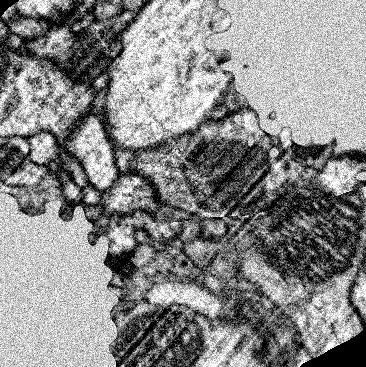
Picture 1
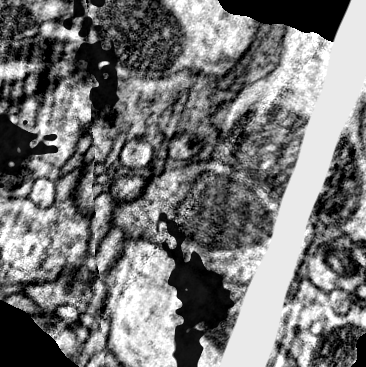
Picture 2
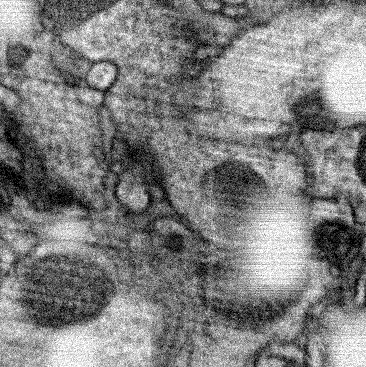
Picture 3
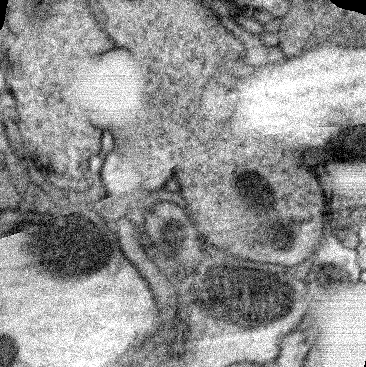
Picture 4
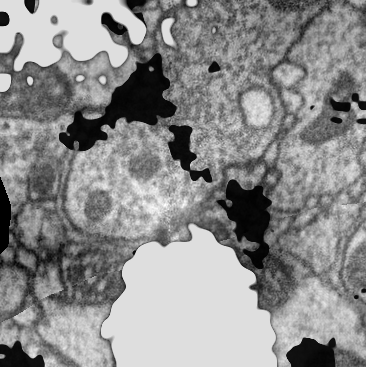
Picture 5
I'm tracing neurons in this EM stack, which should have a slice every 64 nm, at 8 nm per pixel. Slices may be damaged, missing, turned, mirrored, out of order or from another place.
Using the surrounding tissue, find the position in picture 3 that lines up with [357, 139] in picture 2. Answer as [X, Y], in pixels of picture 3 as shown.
[263, 339]

